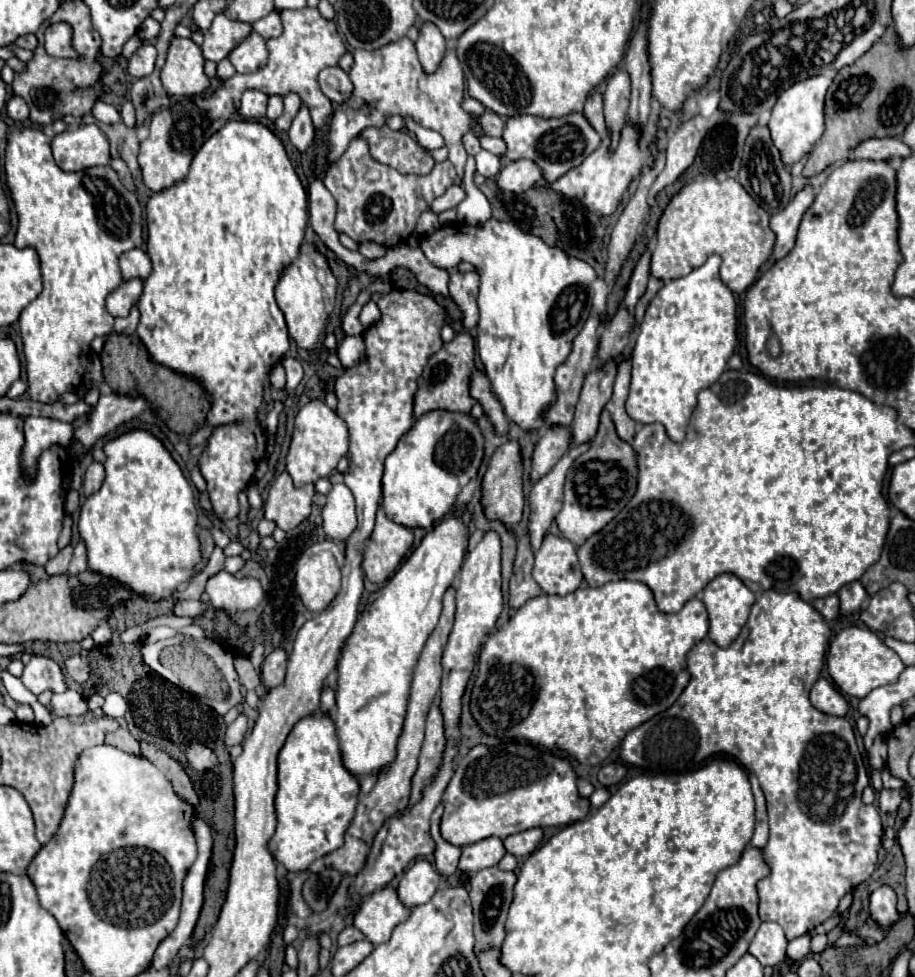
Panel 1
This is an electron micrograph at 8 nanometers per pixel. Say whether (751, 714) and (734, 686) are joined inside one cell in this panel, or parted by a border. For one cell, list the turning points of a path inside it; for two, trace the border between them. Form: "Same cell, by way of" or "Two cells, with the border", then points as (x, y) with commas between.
Same cell, by way of (750, 703)

